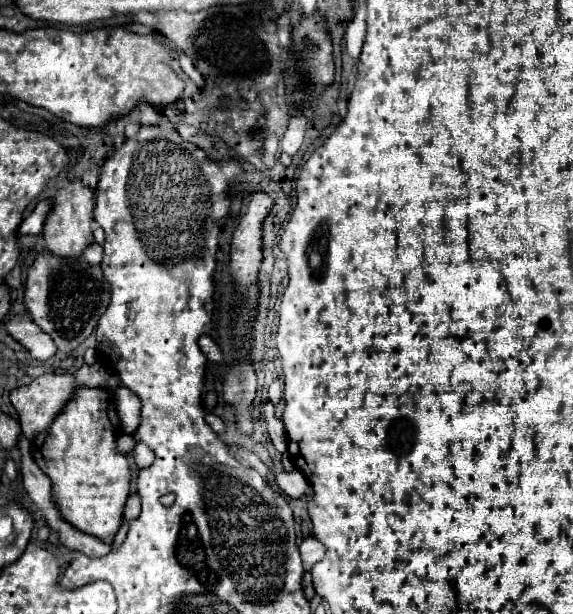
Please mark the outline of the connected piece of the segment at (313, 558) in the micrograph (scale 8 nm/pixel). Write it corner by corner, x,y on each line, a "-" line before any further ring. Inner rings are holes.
308,537
300,543
300,555
304,561
304,569
310,571
314,567
314,563
318,563
324,557
324,545
318,539

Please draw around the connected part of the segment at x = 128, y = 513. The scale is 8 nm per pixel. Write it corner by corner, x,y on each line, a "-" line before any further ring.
132,493
126,501
126,509
124,509
124,519
126,521
132,521
140,515
140,495
138,493

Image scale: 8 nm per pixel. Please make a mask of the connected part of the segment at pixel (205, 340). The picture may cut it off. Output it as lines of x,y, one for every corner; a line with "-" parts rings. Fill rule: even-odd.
202,335
202,337
200,337
200,349
202,349
202,353
204,353
210,361
222,363
222,353
220,353
218,345
216,345
208,335

